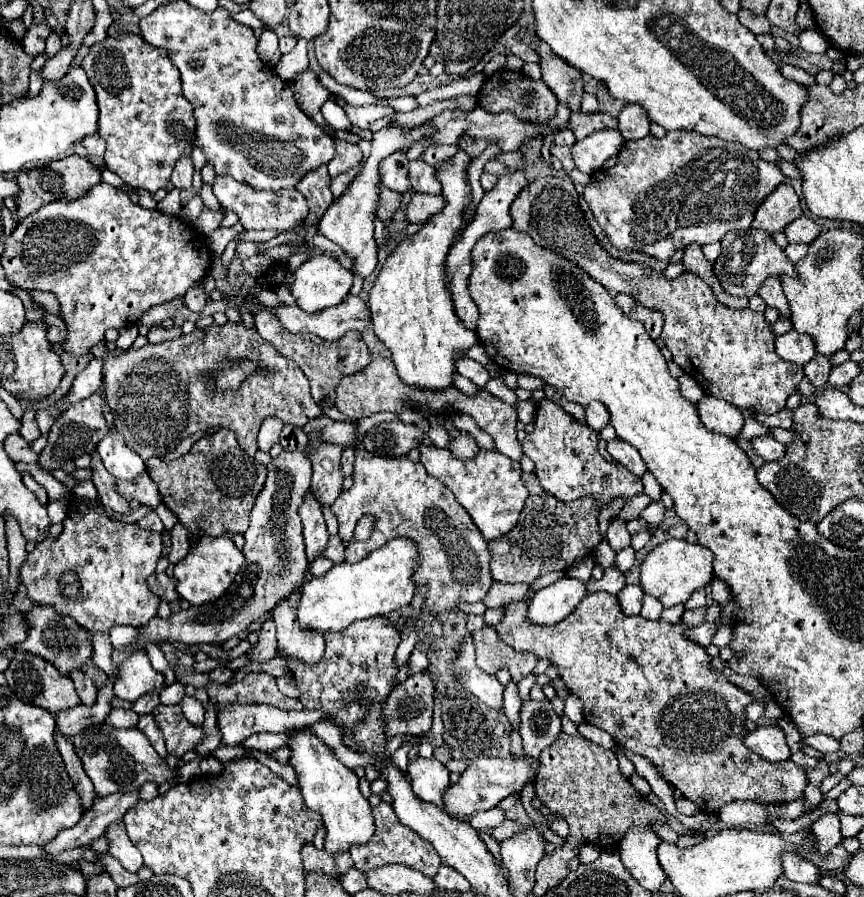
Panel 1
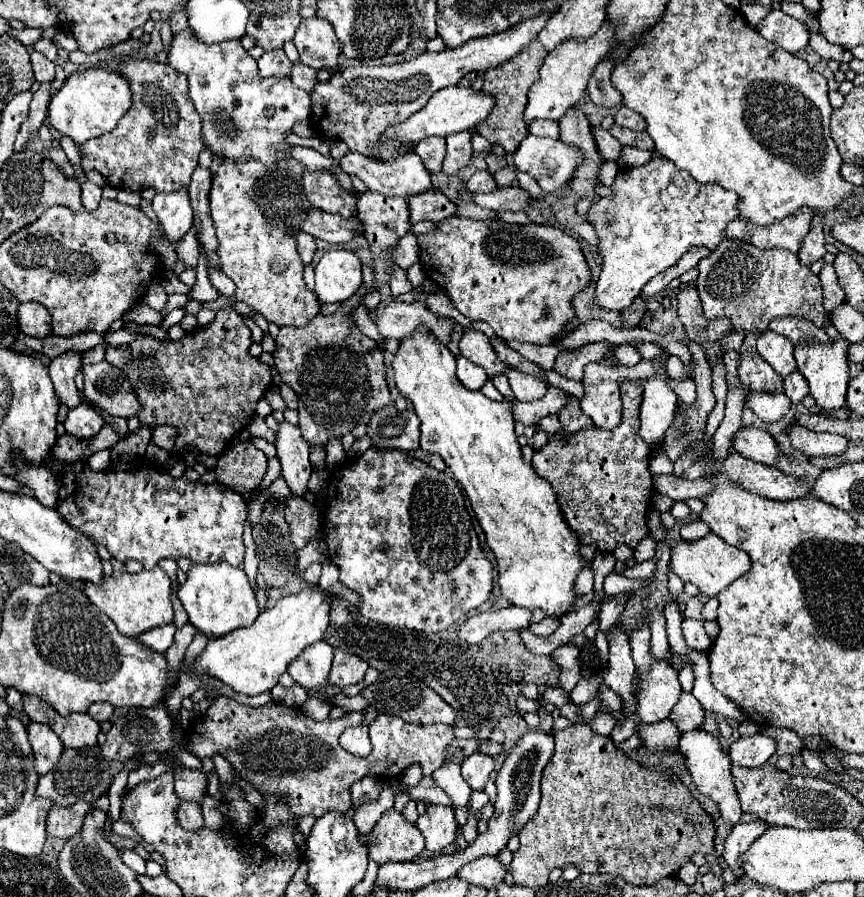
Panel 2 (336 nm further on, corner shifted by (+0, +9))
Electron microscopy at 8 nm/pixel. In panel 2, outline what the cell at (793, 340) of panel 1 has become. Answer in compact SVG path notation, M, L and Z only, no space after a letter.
M766 331L760 335L756 349L764 361L772 365L772 369L786 377L796 369L794 361L794 345L790 339L784 339L784 335L776 335L774 331Z

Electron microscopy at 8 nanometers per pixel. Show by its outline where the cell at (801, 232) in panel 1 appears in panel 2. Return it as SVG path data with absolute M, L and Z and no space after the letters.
M816 213L812 217L812 227L802 241L798 257L800 257L800 263L812 265L814 261L822 259L824 255L826 255L826 237L824 237L824 231L822 231L822 215Z

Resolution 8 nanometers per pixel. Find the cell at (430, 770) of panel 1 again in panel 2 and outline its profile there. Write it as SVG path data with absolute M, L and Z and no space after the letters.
M428 805L426 813L418 817L416 827L420 827L428 851L442 851L456 839L458 823L454 817L454 807Z

